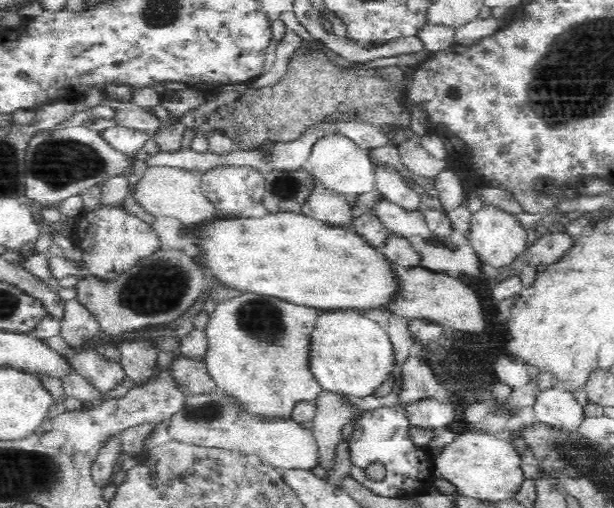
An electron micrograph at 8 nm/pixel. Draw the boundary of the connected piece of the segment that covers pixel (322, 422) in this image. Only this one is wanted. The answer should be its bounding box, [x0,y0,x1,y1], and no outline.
[312,390,352,475]

